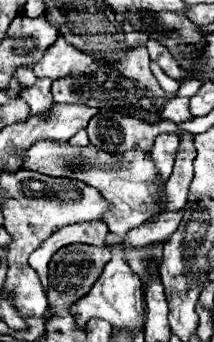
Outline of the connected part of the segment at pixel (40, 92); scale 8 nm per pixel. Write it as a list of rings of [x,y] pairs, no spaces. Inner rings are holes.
[[[38,79],[32,87],[24,87],[20,97],[30,105],[32,115],[48,115],[52,109],[52,93],[50,93],[50,79]]]

